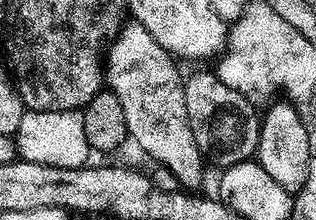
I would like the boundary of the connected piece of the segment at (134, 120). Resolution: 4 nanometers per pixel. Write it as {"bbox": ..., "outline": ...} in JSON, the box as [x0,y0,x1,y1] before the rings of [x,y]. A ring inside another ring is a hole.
{"bbox":[106,23,204,191],"outline":[[[128,23],[106,49],[106,85],[122,103],[129,138],[152,158],[166,165],[183,190],[196,191],[204,181],[204,163],[186,112],[184,77],[175,56],[166,52],[146,27]]]}

